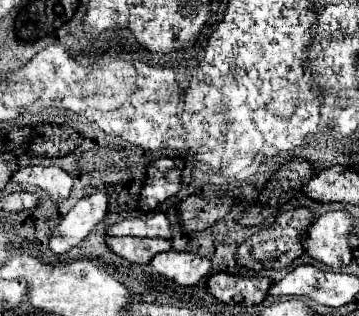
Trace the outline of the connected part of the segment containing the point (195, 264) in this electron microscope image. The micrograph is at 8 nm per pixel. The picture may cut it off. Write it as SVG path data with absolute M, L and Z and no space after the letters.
M168 250L150 260L150 268L154 272L180 286L194 286L200 278L204 278L210 272L210 266L212 264L208 258L176 250Z

